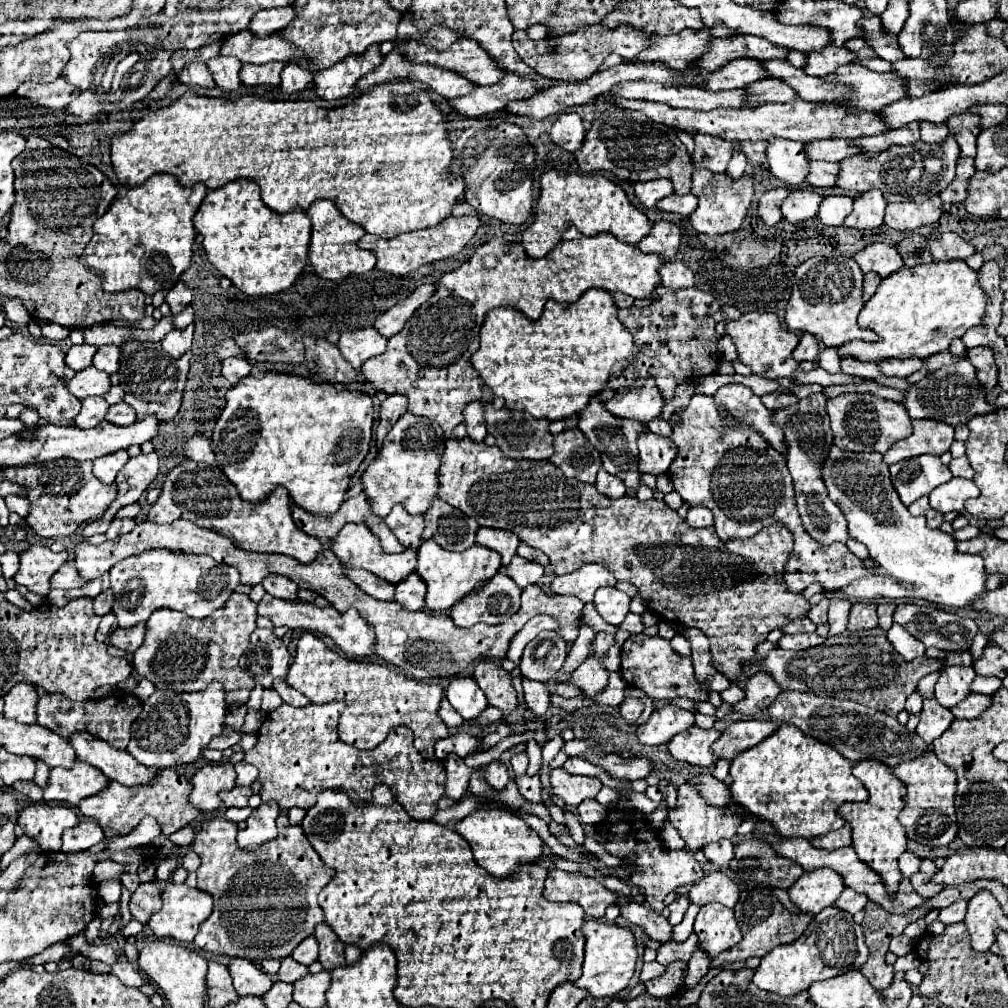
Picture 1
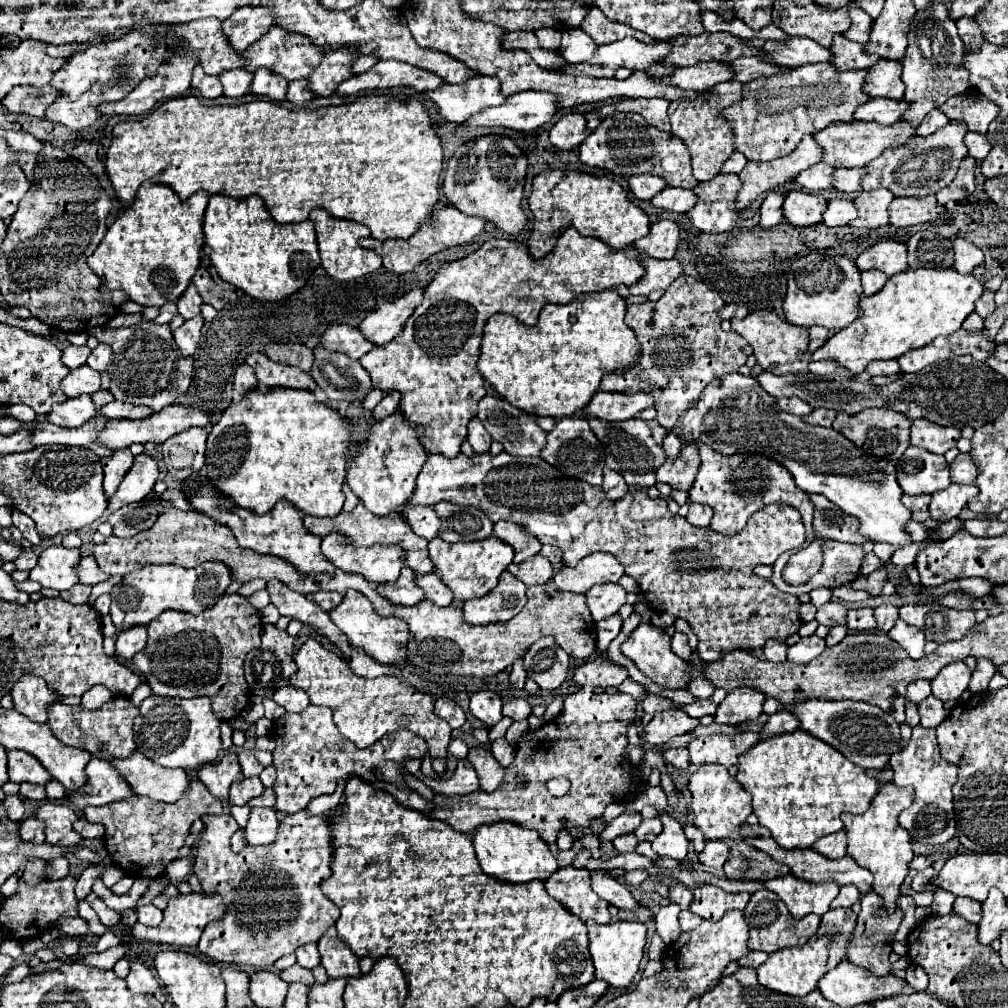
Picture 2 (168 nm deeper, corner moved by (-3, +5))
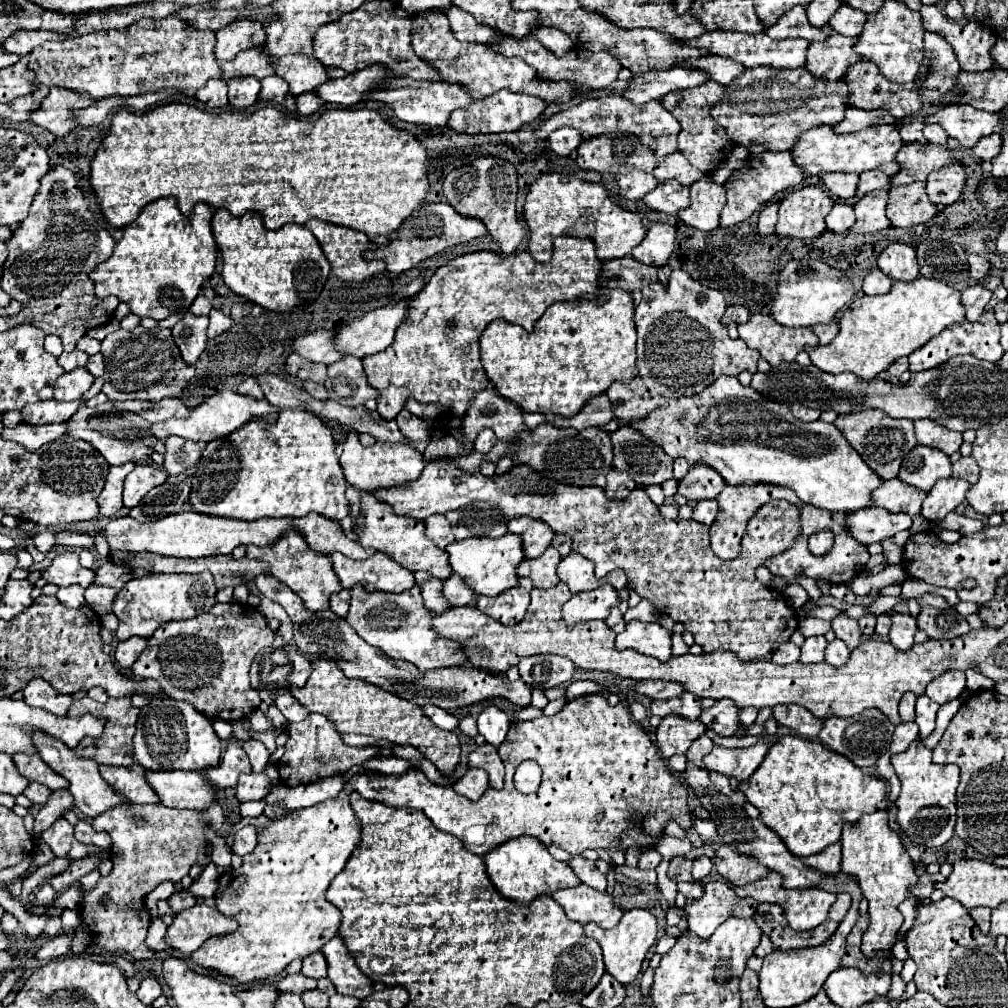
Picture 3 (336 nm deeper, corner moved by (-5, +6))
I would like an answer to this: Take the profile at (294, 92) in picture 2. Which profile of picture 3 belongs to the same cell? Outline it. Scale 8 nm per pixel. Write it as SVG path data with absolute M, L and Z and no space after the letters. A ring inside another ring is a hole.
M302 93L300 97L296 97L296 105L300 115L312 115L322 107L322 101L320 97L316 97L316 93Z

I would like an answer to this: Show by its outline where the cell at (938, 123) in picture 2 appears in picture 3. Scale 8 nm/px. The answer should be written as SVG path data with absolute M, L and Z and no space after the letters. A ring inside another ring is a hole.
M926 125L924 127L924 137L930 143L936 143L936 145L944 145L948 141L948 133L940 125Z

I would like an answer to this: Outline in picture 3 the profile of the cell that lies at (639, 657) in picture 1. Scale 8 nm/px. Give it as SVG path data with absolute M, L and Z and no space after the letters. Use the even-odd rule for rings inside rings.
M630 621L626 623L626 629L616 635L616 649L634 649L642 655L652 655L660 661L668 661L668 657L672 657L670 635L672 633L658 623Z

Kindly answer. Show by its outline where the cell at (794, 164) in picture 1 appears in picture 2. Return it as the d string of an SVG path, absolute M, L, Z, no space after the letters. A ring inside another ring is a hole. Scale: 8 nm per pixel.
M818 162L814 168L810 170L804 170L802 174L798 174L794 178L794 182L806 190L814 190L814 192L820 192L820 190L826 190L826 188L832 188L832 180L830 180L830 174L832 174L832 168L826 166L824 162Z

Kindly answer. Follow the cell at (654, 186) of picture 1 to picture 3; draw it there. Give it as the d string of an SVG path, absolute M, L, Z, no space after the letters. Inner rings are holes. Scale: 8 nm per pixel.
M632 171L632 173L620 175L616 177L616 183L624 199L642 199L646 193L650 193L658 185L656 177L644 171Z

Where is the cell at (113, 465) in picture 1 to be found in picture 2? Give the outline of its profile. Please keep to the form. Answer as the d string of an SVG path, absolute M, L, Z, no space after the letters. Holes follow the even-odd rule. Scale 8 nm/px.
M128 448L116 450L110 458L100 458L102 468L104 468L104 490L106 490L108 498L116 492L116 488L122 482L124 474L130 470L132 460L134 460L134 456Z

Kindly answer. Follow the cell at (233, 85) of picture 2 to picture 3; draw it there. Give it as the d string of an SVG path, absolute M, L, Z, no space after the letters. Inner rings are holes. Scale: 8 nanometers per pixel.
M244 77L244 79L232 79L228 81L228 99L232 107L238 109L246 109L252 107L258 99L258 91L260 91L260 81L256 81L256 77Z

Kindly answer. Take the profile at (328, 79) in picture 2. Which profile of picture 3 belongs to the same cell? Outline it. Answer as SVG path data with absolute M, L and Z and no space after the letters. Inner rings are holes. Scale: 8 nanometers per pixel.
M284 55L272 63L274 73L282 79L288 81L290 95L300 95L300 93L310 93L324 81L328 81L326 69L320 61L314 57L304 57L304 55Z

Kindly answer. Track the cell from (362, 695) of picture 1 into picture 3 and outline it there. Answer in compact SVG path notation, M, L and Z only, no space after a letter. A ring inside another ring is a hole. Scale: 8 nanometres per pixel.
M314 659L312 673L302 689L292 687L290 693L296 697L300 705L304 705L312 713L320 713L328 717L338 733L358 733L370 735L376 739L386 739L394 745L412 745L416 747L426 759L430 759L442 775L452 773L460 763L460 743L456 733L438 729L420 707L414 707L410 701L400 697L392 697L384 689L370 685L360 679L348 679L336 667L334 661L328 659Z

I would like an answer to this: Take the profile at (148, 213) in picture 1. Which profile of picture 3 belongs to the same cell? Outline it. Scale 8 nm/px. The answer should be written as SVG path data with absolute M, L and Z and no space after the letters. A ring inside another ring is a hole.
M162 197L146 205L136 221L122 229L122 239L116 243L112 257L90 273L96 297L116 295L130 307L130 313L156 321L174 313L186 313L198 297L202 283L210 279L216 269L218 247L210 219L212 209L208 205L196 205L194 213L186 217L172 197Z

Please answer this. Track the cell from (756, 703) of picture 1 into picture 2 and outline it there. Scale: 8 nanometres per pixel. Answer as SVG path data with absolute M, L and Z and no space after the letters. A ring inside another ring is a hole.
M738 688L738 690L732 690L722 700L714 718L718 724L740 724L746 720L754 722L762 714L764 702L766 702L766 698L762 698L762 694L758 694L758 690Z

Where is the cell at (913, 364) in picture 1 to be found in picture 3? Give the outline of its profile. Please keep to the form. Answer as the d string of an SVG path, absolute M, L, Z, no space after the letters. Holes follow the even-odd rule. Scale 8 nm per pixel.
M984 311L974 323L964 319L960 325L952 325L952 329L944 329L944 333L940 333L940 337L932 337L932 341L928 341L928 345L924 345L924 349L916 349L908 359L910 359L910 371L918 373L918 371L926 371L926 369L934 369L936 365L942 365L944 361L956 357L956 355L974 355L978 359L984 361L992 361L998 363L1000 357L1004 355L1004 349L1000 345L1000 323L994 317L994 311Z

